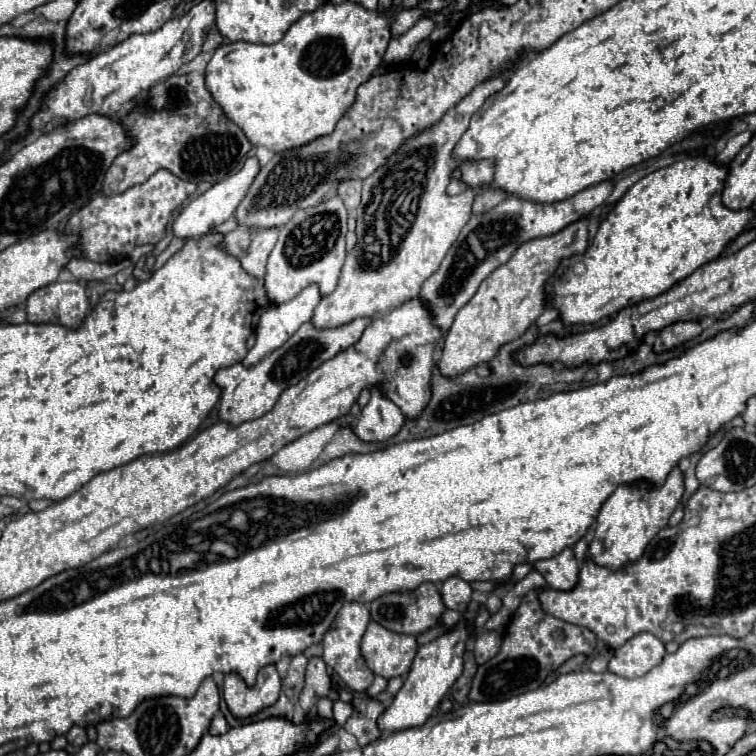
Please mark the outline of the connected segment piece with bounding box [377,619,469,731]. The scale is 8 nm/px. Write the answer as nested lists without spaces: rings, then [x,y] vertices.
[[[461,619],[451,633],[441,635],[435,641],[419,647],[419,653],[411,665],[411,671],[403,687],[377,721],[379,731],[403,731],[407,727],[421,727],[429,719],[433,709],[441,703],[443,695],[449,691],[449,687],[457,681],[457,677],[463,671],[463,651],[467,637],[467,619]]]

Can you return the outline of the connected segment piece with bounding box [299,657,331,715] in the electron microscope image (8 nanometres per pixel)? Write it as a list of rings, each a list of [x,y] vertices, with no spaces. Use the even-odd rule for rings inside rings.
[[[313,657],[309,659],[309,665],[307,665],[307,677],[305,677],[305,687],[301,691],[301,697],[299,697],[299,703],[305,711],[305,715],[317,705],[317,699],[325,697],[327,691],[331,689],[331,679],[325,671],[325,661],[321,657]]]

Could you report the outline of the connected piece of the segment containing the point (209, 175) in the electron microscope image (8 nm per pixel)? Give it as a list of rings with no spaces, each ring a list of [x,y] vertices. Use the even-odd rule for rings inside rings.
[[[195,71],[185,75],[171,75],[159,81],[145,93],[143,103],[133,105],[121,117],[121,125],[131,137],[133,145],[117,155],[107,169],[101,187],[101,195],[107,197],[145,183],[157,169],[169,169],[173,175],[193,183],[219,183],[225,179],[227,171],[231,171],[241,159],[247,157],[247,151],[251,149],[251,143],[243,131],[223,115],[221,107],[205,89],[203,75]],[[199,101],[209,103],[211,113],[207,117],[197,113]]]

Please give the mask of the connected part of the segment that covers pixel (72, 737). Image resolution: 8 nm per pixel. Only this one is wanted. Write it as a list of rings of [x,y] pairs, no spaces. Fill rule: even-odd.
[[[73,727],[69,733],[67,733],[67,741],[71,747],[79,749],[83,743],[87,743],[87,735],[85,735],[85,729],[83,727]]]

